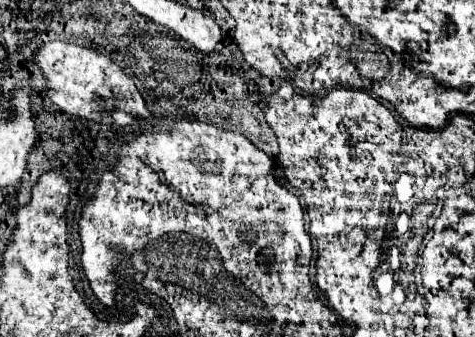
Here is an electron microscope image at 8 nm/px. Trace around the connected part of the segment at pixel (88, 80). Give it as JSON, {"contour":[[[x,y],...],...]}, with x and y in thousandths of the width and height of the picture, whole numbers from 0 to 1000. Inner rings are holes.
{"contour":[[[107,122],[78,151],[69,187],[99,234],[95,282],[145,341],[162,341],[221,371],[272,371],[284,353],[322,353],[280,234],[267,228],[259,205],[246,199],[246,187],[196,145],[133,122]]]}

